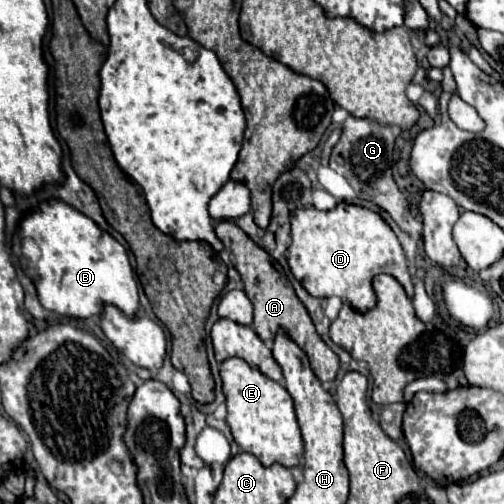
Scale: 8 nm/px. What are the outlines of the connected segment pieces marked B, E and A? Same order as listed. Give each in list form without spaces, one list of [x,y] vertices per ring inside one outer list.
[[[48,198],[44,204],[38,204],[38,212],[30,212],[20,220],[16,236],[32,238],[42,250],[40,260],[32,264],[20,254],[20,244],[12,244],[12,254],[30,272],[40,304],[46,310],[74,318],[90,318],[98,316],[104,304],[114,304],[132,318],[138,314],[138,286],[124,246],[100,230],[92,218],[78,214],[74,206],[66,206],[60,198]]]
[[[242,358],[224,360],[220,364],[220,378],[228,406],[226,422],[240,450],[254,454],[262,466],[298,466],[304,454],[304,444],[290,394],[278,382],[266,378],[260,370],[248,366]]]
[[[222,220],[218,222],[218,226],[214,228],[216,236],[222,240],[224,250],[230,254],[230,260],[234,264],[234,268],[240,272],[242,282],[244,282],[244,290],[246,296],[252,300],[254,304],[254,330],[256,334],[262,338],[262,342],[272,342],[278,330],[284,330],[286,336],[296,342],[310,360],[310,366],[316,374],[316,378],[320,382],[330,382],[336,378],[338,372],[338,356],[322,342],[322,338],[316,334],[314,324],[304,308],[304,304],[296,298],[292,286],[288,284],[286,278],[282,278],[282,274],[274,268],[272,258],[260,248],[256,246],[234,222],[230,220]]]

